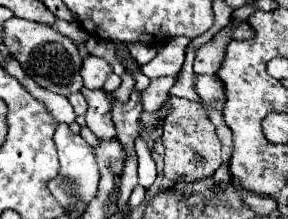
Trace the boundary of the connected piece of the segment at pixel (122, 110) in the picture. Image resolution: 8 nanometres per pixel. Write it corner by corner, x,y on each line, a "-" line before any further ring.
128,60
128,72
136,80
136,86
134,86
134,92
132,92
128,104
116,104
112,100
112,120
116,124
118,140
124,146
126,156
134,154
134,150
132,150
134,148
134,138
138,136
136,120
142,114
142,92
150,86
150,78
140,72
140,66
136,64
136,60

